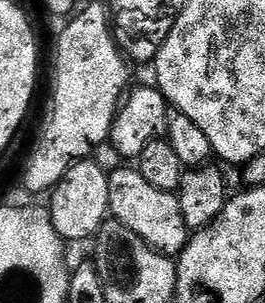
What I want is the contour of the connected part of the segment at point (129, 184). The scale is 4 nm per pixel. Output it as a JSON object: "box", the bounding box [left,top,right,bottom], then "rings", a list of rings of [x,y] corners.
{"box":[108,168,190,256],"rings":[[[121,168],[108,175],[110,184],[110,204],[108,205],[111,217],[117,222],[126,224],[134,236],[140,236],[150,244],[159,254],[178,256],[186,248],[190,231],[182,216],[180,200],[176,194],[162,192],[162,188],[153,188],[146,181],[146,176],[140,174],[139,169]]]}

